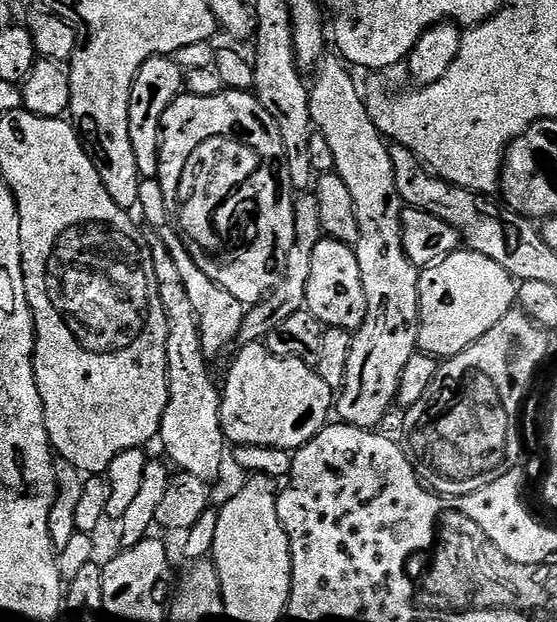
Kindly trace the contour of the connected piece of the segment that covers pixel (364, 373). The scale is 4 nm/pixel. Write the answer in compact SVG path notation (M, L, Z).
M331 54L318 65L314 73L315 84L310 85L311 123L318 135L329 142L335 163L334 175L340 176L353 194L359 237L353 245L357 262L361 266L363 285L367 295L365 322L354 333L349 354L347 380L337 396L337 416L345 424L372 430L387 416L391 403L396 403L399 383L403 378L405 366L417 354L419 348L419 273L413 261L407 257L403 245L403 199L399 197L399 184L395 180L395 163L391 161L391 149L379 127L367 109L367 101L361 88L351 77L352 69L338 55Z

